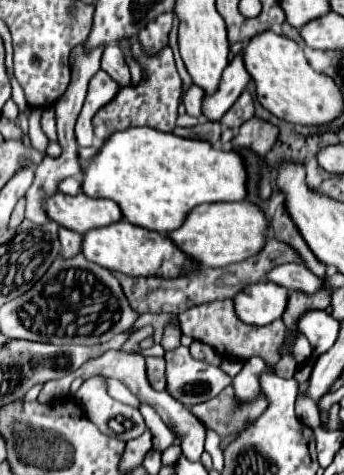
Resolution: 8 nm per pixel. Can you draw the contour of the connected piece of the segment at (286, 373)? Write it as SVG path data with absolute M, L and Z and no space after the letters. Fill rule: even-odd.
M287 351L287 355L283 355L283 359L277 363L277 365L273 365L273 369L275 369L275 373L279 375L279 377L293 377L293 373L295 373L295 369L297 369L297 361L295 361L295 357Z

